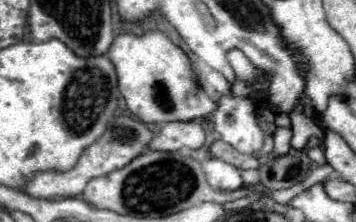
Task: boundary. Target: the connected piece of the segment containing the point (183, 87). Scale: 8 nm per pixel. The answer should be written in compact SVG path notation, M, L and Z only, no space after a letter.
M146 31L142 35L122 33L108 49L108 57L116 65L118 87L128 109L144 123L168 123L172 119L210 117L216 105L198 85L186 53L176 47L162 31Z

